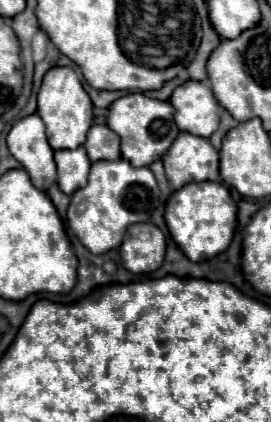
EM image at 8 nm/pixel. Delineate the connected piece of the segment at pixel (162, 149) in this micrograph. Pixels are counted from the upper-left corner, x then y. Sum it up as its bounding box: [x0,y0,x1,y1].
[107,92,179,166]

